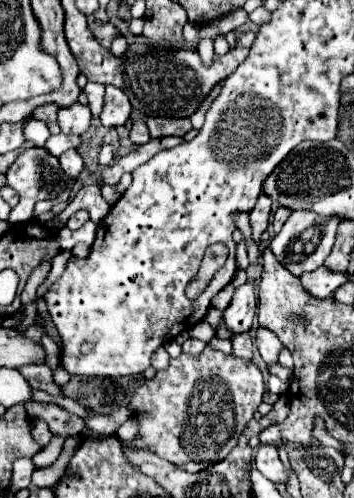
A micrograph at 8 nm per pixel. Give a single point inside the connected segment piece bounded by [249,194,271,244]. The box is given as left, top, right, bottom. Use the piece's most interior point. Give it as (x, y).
(260, 215)

